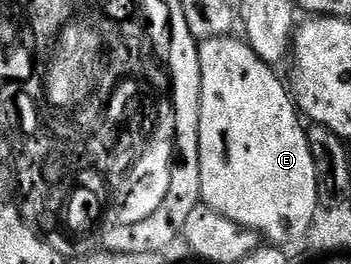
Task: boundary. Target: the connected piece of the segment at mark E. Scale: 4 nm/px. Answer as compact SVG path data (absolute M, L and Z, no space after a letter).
M236 35L220 36L210 40L200 41L198 47L199 70L201 71L201 113L199 114L199 166L201 167L201 198L204 207L215 210L231 222L239 222L245 228L258 232L266 241L277 246L289 246L292 240L300 241L311 226L319 211L317 198L317 175L315 160L311 158L311 148L305 137L306 125L297 111L297 105L290 89L281 80L277 80L274 69L255 54L255 50L244 39Z

